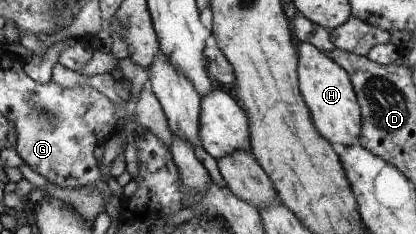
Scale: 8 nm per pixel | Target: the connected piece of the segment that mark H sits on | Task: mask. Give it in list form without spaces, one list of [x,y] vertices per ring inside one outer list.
[[[300,42],[299,81],[300,91],[314,117],[320,135],[329,143],[348,147],[357,144],[363,127],[362,108],[356,95],[351,77],[338,63],[310,43]]]

